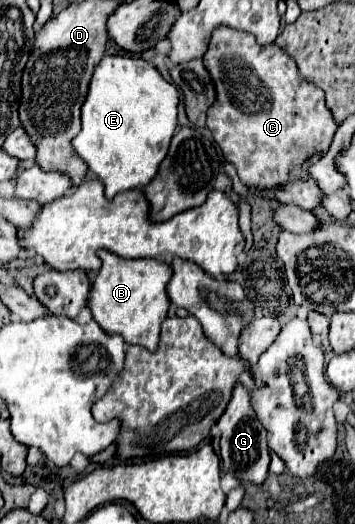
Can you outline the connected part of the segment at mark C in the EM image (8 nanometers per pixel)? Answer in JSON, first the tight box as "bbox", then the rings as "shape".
{"bbox":[203,27,339,189],"shape":[[[231,27],[213,29],[207,53],[203,55],[203,65],[217,91],[215,103],[207,109],[207,127],[221,147],[225,161],[237,169],[241,183],[255,189],[275,189],[287,181],[307,179],[307,169],[327,153],[339,127],[327,111],[323,89],[305,77],[301,79],[301,75],[297,75],[297,63],[277,43],[261,45],[251,33]]]}

